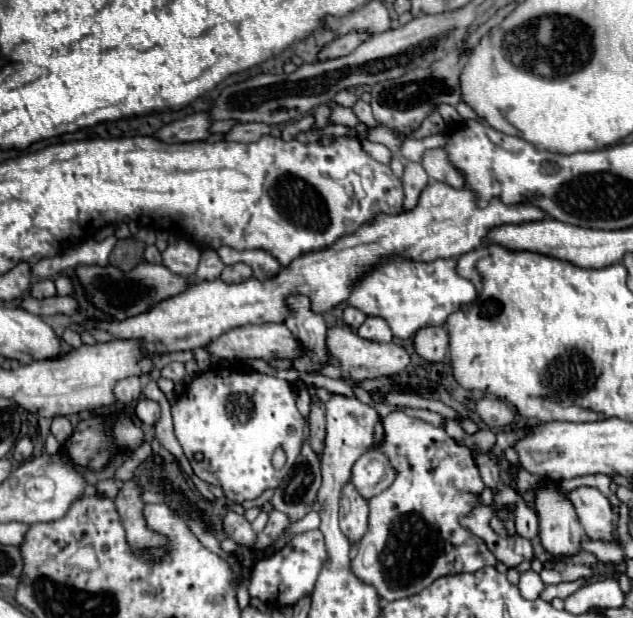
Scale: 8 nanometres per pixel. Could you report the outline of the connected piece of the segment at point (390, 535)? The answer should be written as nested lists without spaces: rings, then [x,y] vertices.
[[[391,412],[381,422],[385,438],[373,448],[389,458],[389,464],[397,474],[387,490],[369,500],[369,530],[359,544],[357,556],[351,560],[353,574],[361,582],[375,586],[381,600],[391,602],[419,594],[441,576],[449,576],[453,572],[477,572],[483,566],[495,566],[497,558],[487,544],[459,524],[459,516],[471,514],[485,490],[471,450],[449,438],[443,428],[435,428],[419,418],[409,418],[403,412]]]

